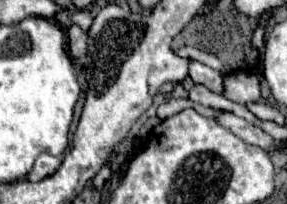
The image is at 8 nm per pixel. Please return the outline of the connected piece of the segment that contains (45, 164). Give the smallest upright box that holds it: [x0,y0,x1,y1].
[28,152,62,182]

